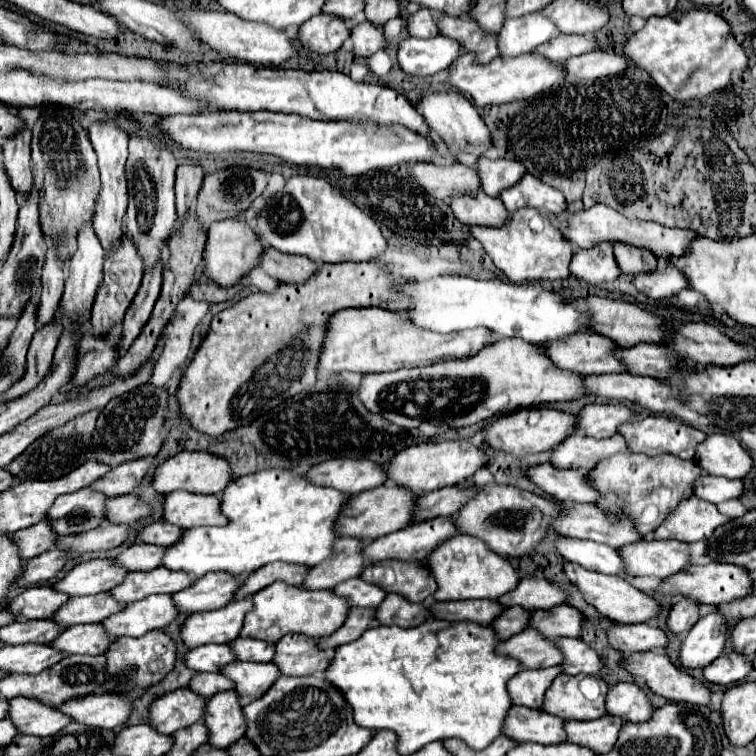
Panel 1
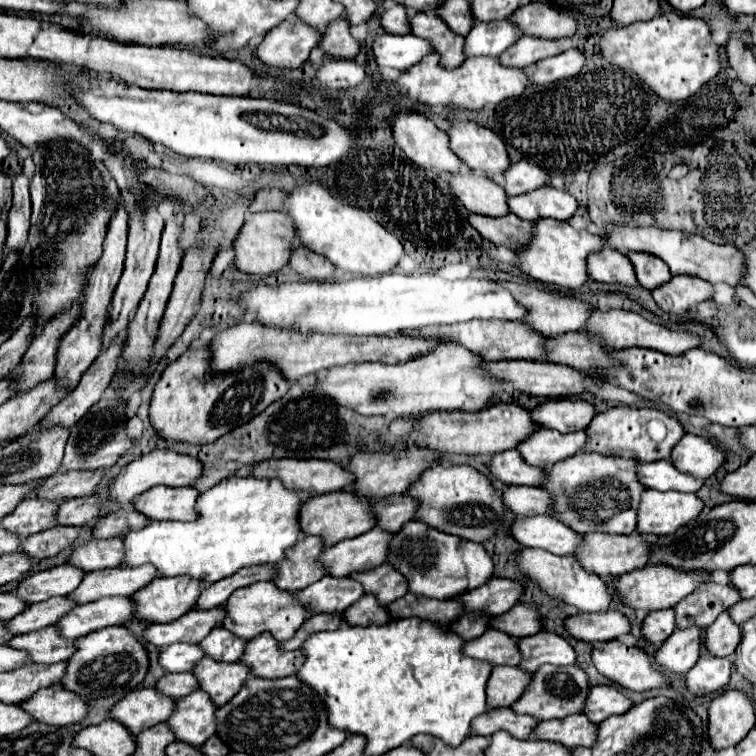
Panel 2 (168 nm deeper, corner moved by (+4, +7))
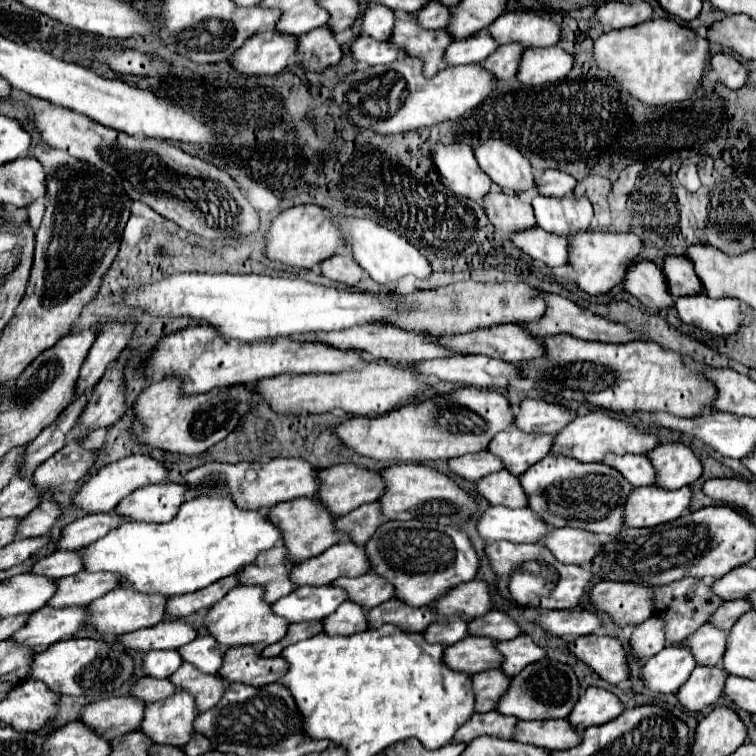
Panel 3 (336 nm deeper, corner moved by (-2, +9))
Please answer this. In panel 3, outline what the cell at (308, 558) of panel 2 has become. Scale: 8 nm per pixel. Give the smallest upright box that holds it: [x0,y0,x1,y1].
[235,546,295,604]

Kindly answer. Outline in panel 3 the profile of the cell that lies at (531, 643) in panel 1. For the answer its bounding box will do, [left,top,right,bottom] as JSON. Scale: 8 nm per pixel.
[443,636,503,674]

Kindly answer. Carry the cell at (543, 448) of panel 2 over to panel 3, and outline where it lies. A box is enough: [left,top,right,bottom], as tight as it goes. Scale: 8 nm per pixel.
[487,426,553,476]

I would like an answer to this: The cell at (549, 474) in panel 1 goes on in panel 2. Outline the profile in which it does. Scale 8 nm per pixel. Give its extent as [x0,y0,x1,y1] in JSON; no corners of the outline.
[489,450,547,486]

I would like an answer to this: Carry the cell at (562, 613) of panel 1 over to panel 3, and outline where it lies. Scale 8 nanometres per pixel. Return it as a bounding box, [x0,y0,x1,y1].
[469,610,521,640]

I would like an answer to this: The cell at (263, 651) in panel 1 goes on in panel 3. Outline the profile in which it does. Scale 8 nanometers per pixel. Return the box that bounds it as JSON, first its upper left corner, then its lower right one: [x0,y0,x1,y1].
[179,636,225,674]

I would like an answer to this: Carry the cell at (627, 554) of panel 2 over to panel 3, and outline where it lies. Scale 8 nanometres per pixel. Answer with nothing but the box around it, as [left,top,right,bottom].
[539,528,601,564]

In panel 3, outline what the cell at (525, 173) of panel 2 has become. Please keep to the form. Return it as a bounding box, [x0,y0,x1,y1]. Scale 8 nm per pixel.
[537,170,577,198]

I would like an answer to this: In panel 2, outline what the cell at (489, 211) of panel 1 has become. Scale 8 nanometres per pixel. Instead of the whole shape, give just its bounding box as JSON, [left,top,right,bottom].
[467,212,531,248]

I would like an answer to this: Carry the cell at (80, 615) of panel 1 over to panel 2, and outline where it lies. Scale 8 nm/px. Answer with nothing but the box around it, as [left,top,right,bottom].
[9,596,77,634]

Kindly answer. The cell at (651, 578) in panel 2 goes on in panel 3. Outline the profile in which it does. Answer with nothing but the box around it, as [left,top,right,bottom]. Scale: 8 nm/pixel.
[589,582,653,626]

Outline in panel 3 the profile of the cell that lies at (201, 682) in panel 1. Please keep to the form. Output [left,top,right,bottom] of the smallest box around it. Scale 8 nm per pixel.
[131,678,175,702]

